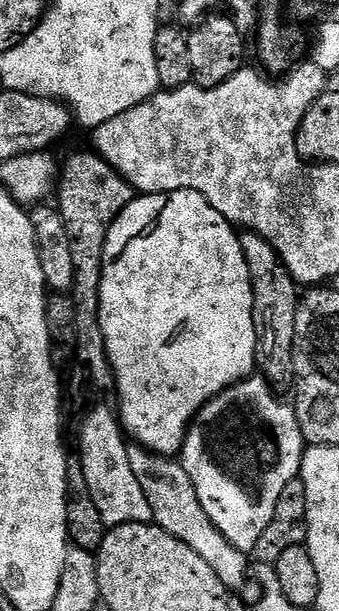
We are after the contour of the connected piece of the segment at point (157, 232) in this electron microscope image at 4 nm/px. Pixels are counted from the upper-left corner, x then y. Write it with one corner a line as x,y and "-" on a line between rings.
166,191
163,195
138,194
119,213
119,217
105,234
105,248
101,258
101,312
100,337
104,342
104,354
112,367
116,379
115,397
119,404
121,426
134,444
140,444
148,451
160,456
173,457
184,445
190,423
196,420
200,411
215,396
228,387
254,374
257,366
255,357
255,317
253,316
253,286
247,261
243,257
240,234
233,224
228,223
197,191

